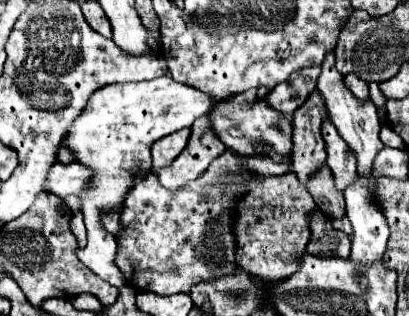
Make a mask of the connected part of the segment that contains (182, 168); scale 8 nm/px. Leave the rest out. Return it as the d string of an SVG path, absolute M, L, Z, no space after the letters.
M209 116L197 118L185 150L175 158L169 168L157 170L157 178L167 190L177 190L201 176L207 166L225 150L227 146L223 146L223 142L219 142L219 136L211 130Z

